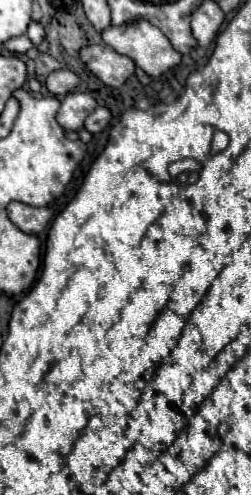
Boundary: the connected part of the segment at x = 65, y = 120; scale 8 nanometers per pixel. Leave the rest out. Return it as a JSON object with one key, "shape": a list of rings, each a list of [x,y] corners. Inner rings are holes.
{"shape":[[[69,92],[61,102],[57,112],[57,122],[63,130],[81,130],[85,118],[97,108],[97,102],[91,94]]]}

